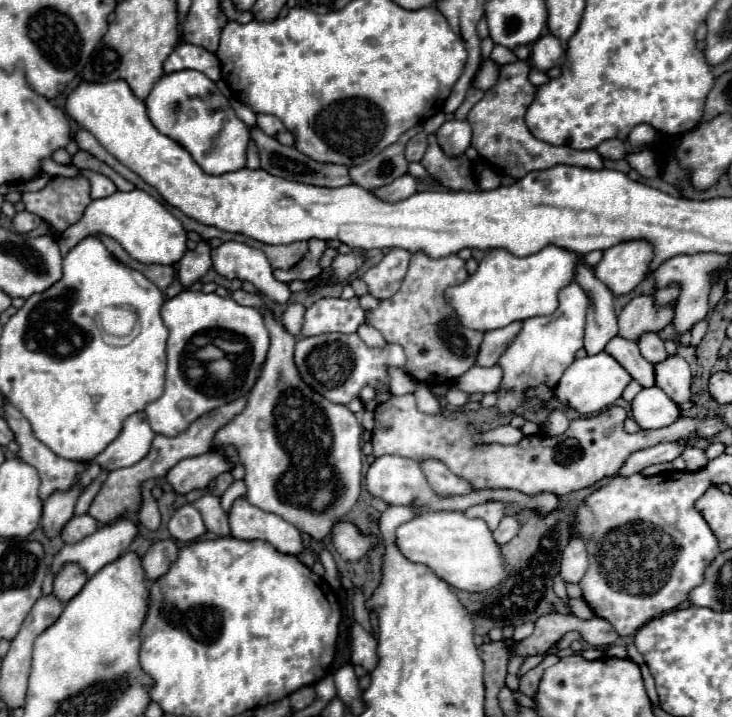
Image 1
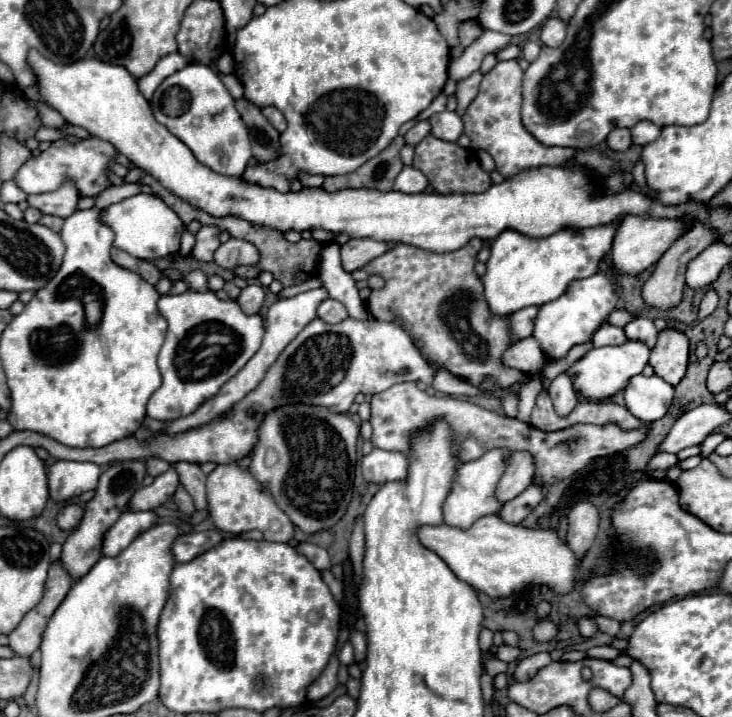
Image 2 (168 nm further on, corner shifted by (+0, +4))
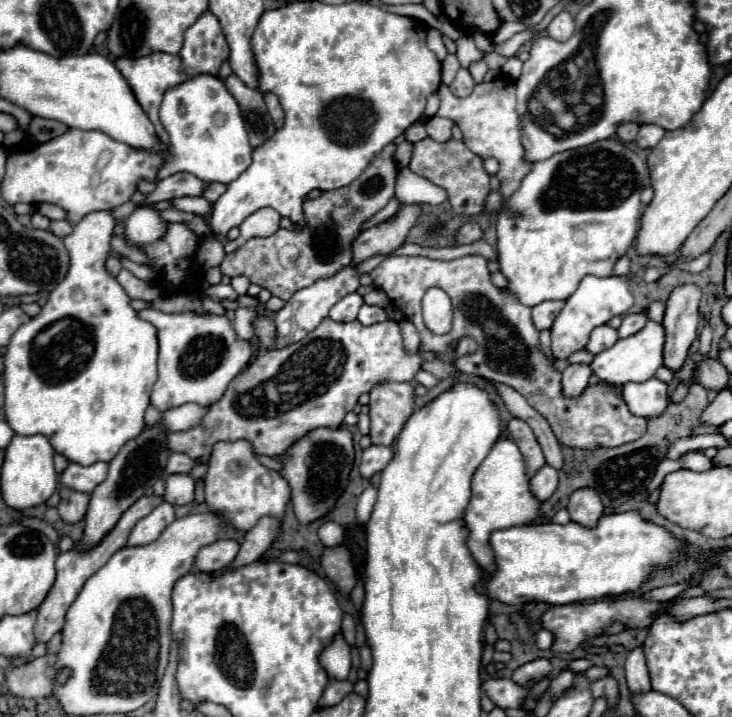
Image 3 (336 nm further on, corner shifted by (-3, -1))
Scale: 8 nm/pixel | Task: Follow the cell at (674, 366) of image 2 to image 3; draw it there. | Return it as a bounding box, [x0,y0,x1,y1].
[664,284,700,372]

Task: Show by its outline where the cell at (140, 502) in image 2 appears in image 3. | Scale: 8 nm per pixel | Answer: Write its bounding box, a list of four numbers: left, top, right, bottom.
[34,494,164,644]

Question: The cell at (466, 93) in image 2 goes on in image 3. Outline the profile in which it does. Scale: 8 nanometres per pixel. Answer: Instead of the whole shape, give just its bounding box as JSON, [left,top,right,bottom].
[450,70,476,98]

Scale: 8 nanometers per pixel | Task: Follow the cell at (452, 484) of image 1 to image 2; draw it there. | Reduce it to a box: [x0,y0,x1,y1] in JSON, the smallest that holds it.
[443,449,511,529]

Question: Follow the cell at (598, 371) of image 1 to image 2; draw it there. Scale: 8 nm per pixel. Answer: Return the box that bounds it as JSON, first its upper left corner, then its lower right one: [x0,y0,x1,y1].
[567,339,651,401]

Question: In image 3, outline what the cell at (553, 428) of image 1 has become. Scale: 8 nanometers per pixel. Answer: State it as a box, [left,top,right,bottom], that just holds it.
[562,364,592,398]

